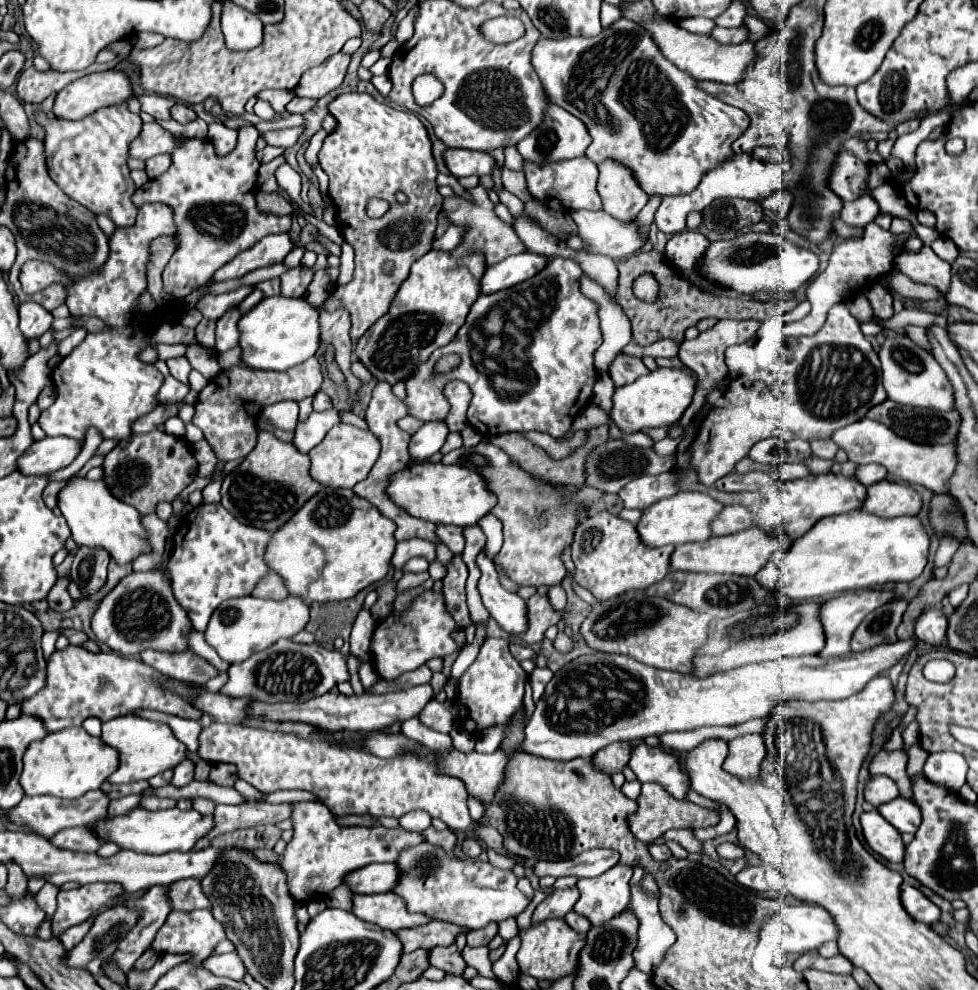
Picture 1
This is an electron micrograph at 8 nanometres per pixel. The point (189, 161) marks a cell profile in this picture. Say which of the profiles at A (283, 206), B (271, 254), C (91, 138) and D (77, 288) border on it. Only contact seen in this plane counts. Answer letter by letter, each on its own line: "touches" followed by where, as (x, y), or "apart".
A: touches (265, 210)
B: touches (247, 249)
C: touches (133, 140)
D: touches (173, 216)

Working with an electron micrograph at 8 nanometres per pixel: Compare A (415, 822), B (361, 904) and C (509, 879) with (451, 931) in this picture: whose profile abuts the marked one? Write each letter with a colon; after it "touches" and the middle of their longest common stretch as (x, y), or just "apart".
A: apart
B: touches (412, 927)
C: touches (450, 923)

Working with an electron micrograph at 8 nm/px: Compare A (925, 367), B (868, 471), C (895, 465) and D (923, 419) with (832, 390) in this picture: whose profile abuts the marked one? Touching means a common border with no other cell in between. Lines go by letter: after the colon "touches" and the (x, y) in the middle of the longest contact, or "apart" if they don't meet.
A: touches (882, 375)
B: apart
C: touches (847, 426)
D: touches (875, 406)

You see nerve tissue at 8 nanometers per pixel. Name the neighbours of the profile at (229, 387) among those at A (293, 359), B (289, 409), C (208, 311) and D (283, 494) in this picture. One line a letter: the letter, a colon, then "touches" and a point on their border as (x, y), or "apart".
A: touches (276, 370)
B: touches (274, 403)
C: apart
D: touches (255, 444)

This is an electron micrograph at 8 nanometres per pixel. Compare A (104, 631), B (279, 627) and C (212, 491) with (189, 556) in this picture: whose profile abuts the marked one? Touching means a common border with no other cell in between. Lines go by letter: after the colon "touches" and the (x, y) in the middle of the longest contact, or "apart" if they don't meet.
A: touches (180, 605)
B: touches (219, 606)
C: touches (211, 502)

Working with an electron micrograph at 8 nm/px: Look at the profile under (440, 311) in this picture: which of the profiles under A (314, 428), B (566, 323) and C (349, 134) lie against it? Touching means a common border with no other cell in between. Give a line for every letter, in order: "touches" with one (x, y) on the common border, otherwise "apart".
A: apart
B: touches (448, 343)
C: touches (395, 295)

